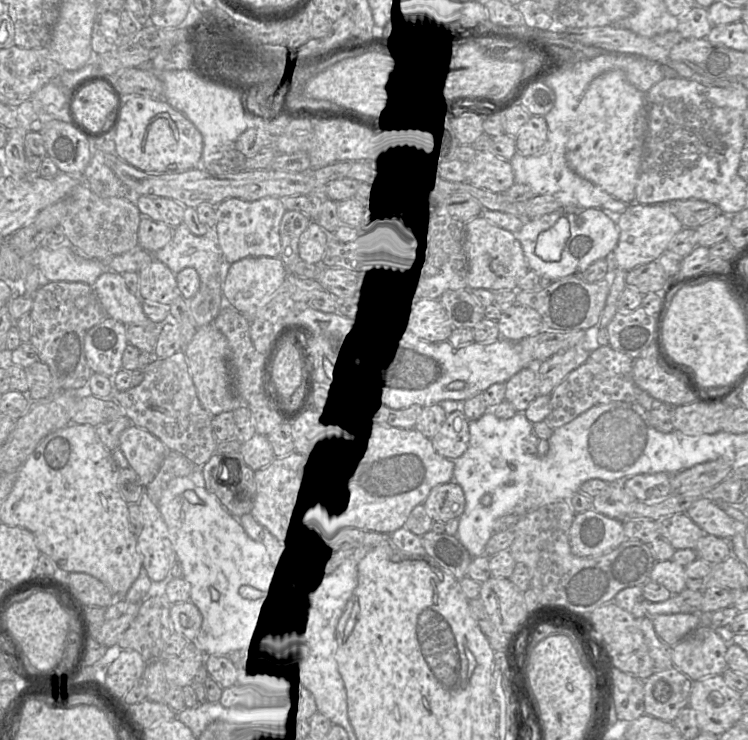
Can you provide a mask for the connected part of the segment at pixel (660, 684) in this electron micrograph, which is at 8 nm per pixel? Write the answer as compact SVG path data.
M675 667L657 671L644 680L644 712L654 718L671 722L678 712L688 706L693 681Z

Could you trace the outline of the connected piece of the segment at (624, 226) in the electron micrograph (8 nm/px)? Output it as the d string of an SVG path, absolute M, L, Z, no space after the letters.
M632 203L617 217L619 229L618 243L613 250L616 268L624 271L657 261L667 250L671 239L683 229L681 222L667 209L664 204Z

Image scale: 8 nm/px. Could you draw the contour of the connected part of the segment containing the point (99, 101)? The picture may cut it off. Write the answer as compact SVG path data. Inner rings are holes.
M103 82L84 87L72 104L77 121L90 130L103 130L118 109L118 98L112 88Z

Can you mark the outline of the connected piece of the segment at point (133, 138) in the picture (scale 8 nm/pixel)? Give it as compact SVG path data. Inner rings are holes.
M126 95L114 141L116 155L144 171L183 172L201 165L202 134L183 113L164 99Z

